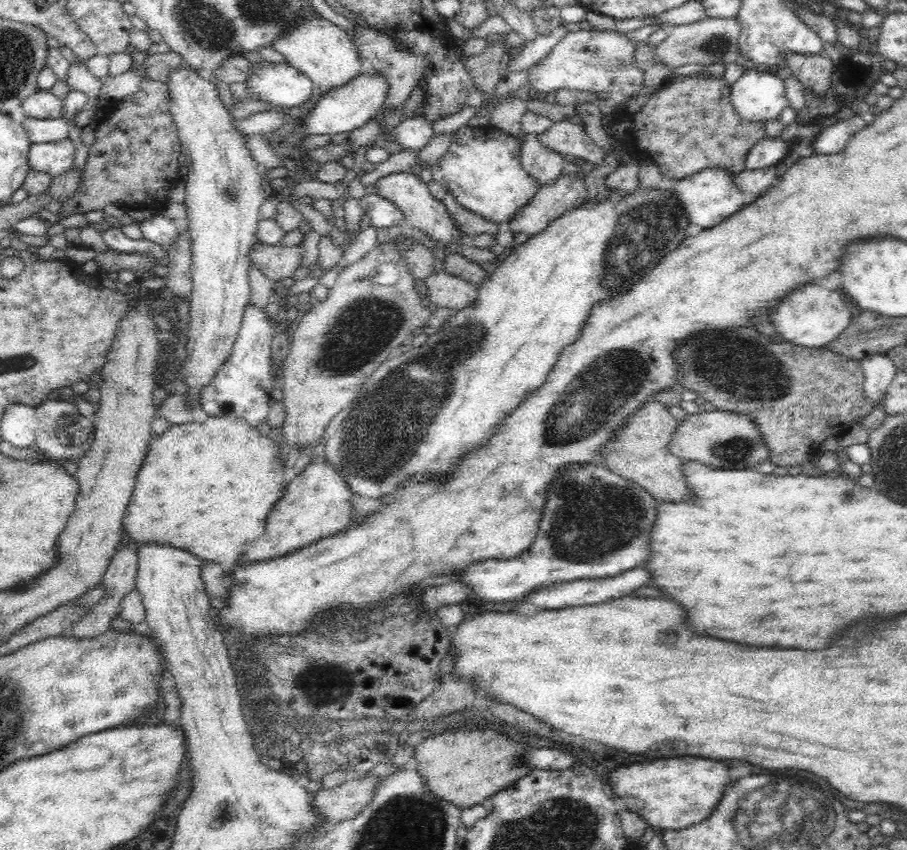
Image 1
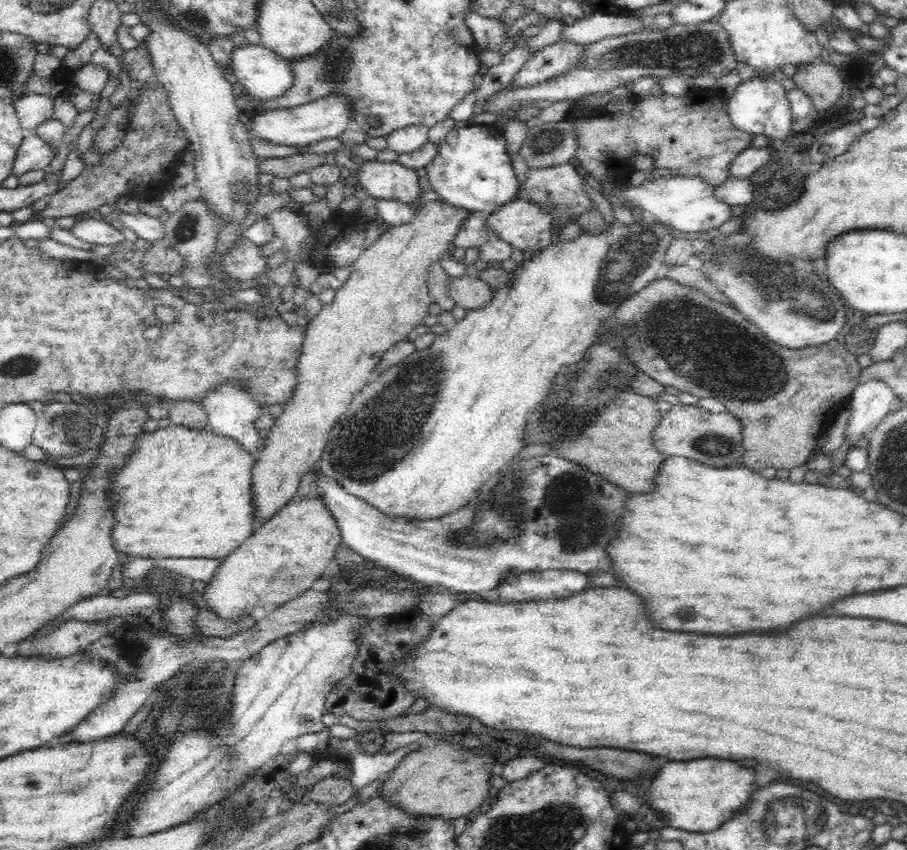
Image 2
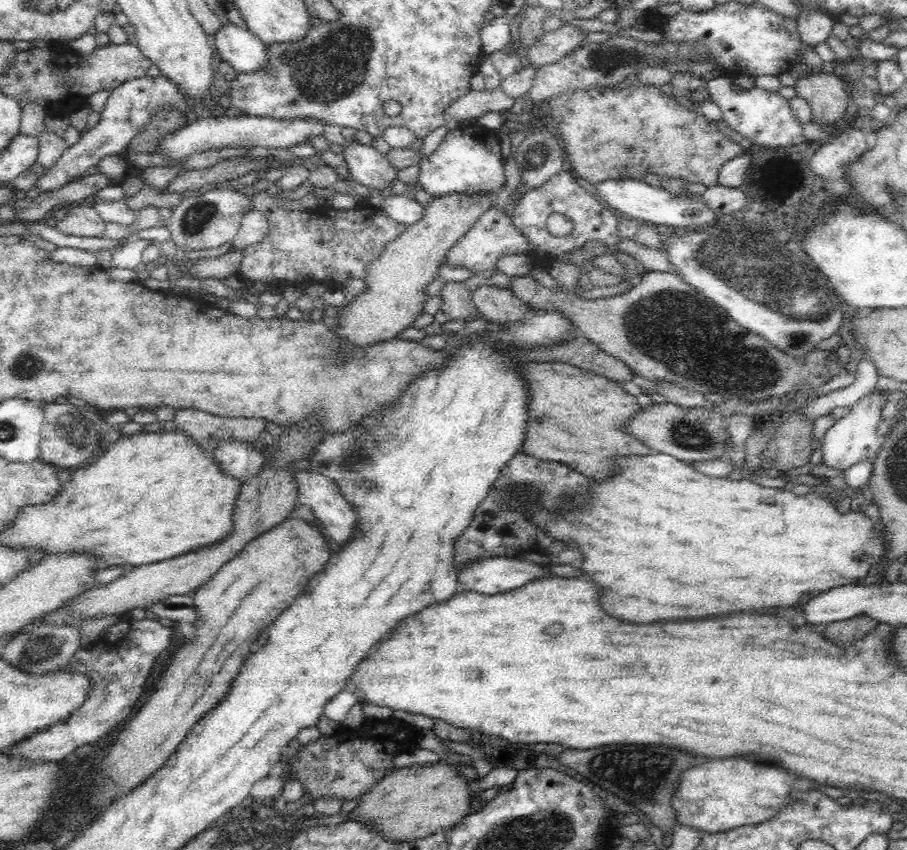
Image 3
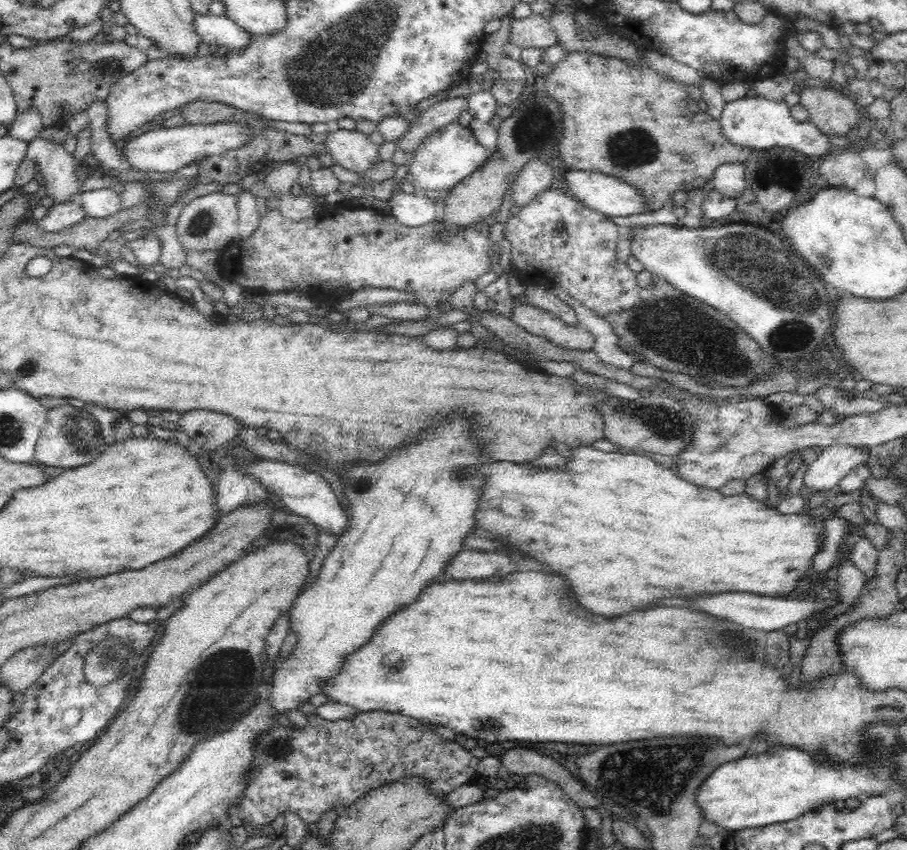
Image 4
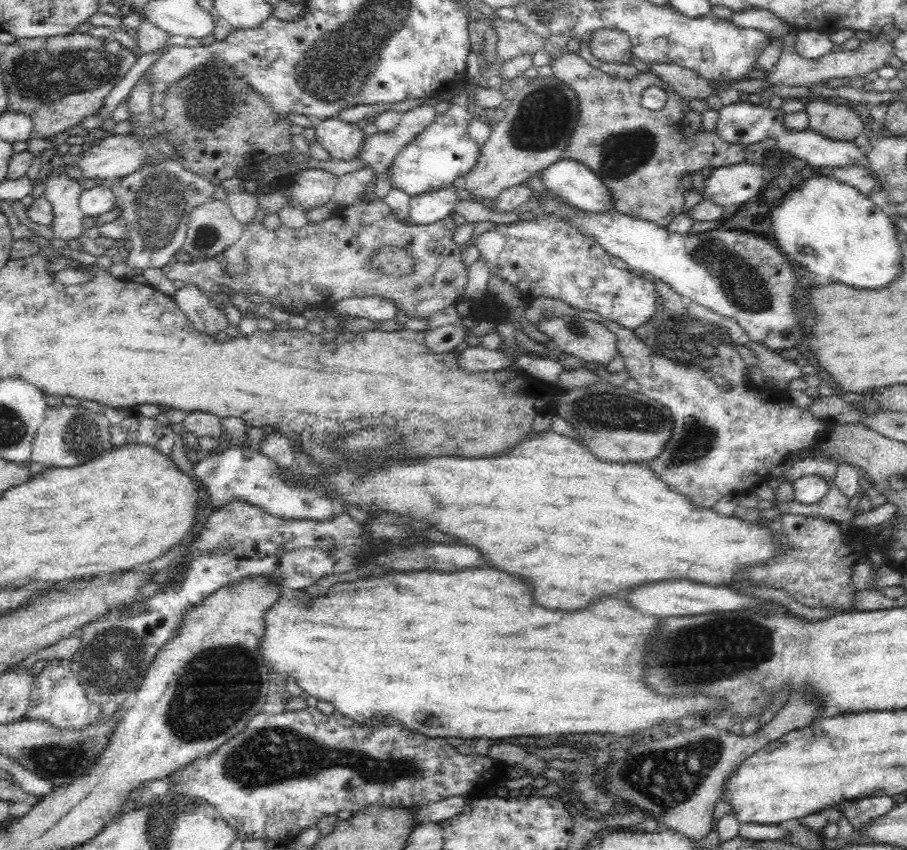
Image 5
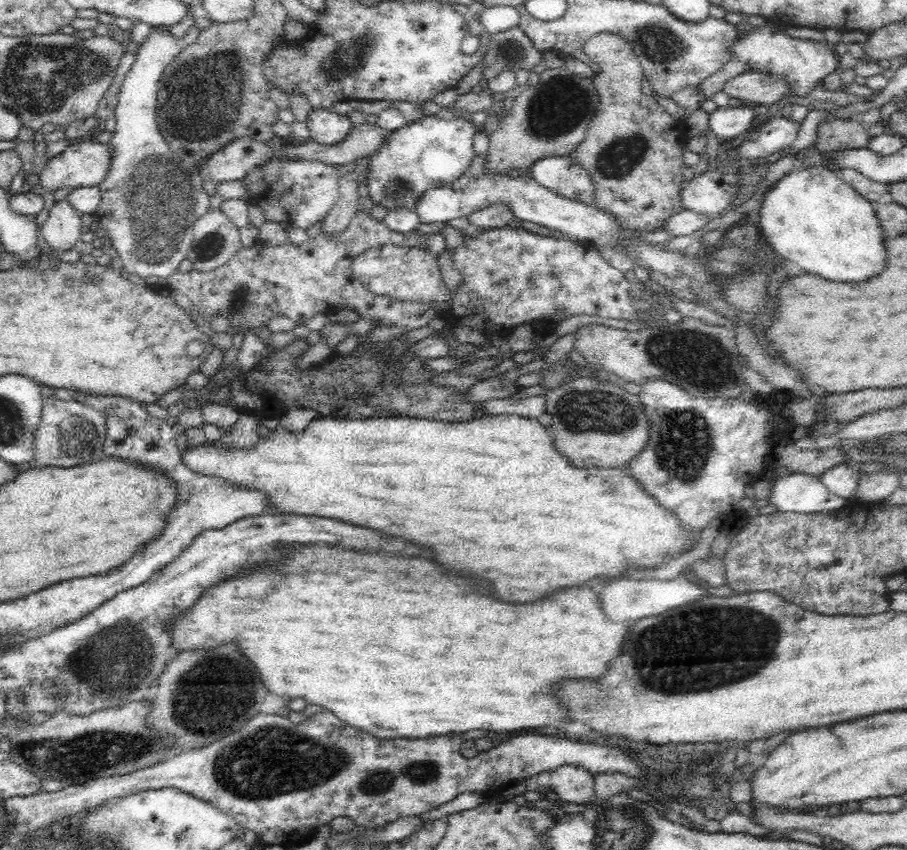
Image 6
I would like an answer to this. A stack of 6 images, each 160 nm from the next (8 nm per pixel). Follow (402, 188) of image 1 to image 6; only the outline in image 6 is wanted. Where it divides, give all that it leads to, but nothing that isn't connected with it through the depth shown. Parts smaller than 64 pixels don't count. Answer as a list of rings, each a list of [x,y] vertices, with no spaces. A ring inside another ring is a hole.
[[[312,108],[306,118],[309,138],[318,144],[338,144],[350,132],[352,123],[346,115],[332,112],[328,108]]]

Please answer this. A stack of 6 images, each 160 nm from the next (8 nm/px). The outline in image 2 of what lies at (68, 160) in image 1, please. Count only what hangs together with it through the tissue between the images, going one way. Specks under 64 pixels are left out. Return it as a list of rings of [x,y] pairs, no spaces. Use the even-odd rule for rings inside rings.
[[[36,133],[26,134],[20,142],[16,156],[14,156],[14,164],[12,164],[12,172],[14,176],[20,176],[29,170],[38,170],[40,168],[52,168],[54,161],[54,151],[46,144]]]

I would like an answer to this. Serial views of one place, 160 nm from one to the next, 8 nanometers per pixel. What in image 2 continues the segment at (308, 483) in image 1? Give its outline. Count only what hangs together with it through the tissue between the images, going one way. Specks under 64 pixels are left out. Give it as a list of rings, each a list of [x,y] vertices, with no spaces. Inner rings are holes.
[[[320,497],[294,498],[279,513],[254,528],[250,538],[223,558],[204,587],[202,597],[206,608],[226,621],[243,625],[243,618],[252,616],[255,608],[281,607],[298,598],[324,575],[340,544],[336,521]]]

